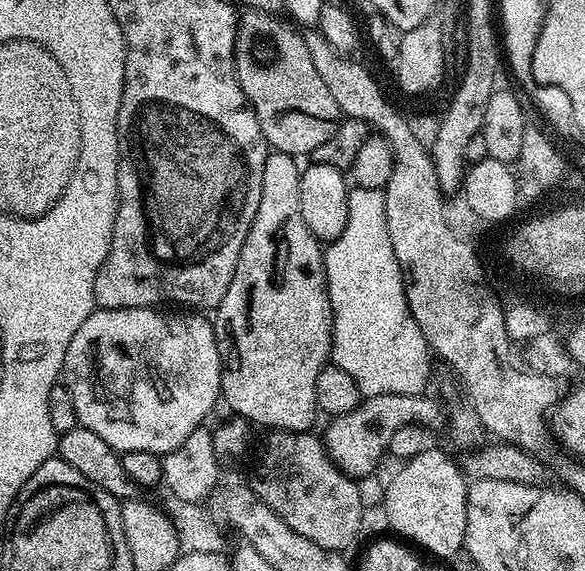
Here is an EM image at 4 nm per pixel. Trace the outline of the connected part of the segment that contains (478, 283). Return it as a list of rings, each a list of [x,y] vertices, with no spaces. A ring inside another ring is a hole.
[[[319,33],[305,34],[304,41],[306,49],[310,51],[310,61],[314,61],[318,77],[322,77],[326,89],[330,89],[330,97],[334,97],[341,116],[367,123],[373,132],[381,135],[390,145],[392,172],[388,186],[383,188],[386,228],[389,230],[390,245],[394,245],[394,257],[400,266],[400,274],[404,277],[408,308],[418,329],[422,329],[422,337],[426,337],[429,352],[437,360],[440,358],[464,382],[468,390],[467,402],[472,405],[489,436],[502,443],[513,443],[515,447],[529,453],[544,453],[540,451],[547,449],[548,439],[550,443],[550,423],[546,416],[562,398],[560,383],[548,375],[523,375],[508,360],[510,340],[504,324],[505,308],[496,300],[496,291],[485,282],[486,271],[480,268],[480,259],[474,249],[476,247],[472,243],[456,243],[452,235],[444,235],[444,219],[440,219],[440,211],[446,202],[446,195],[440,189],[429,148],[414,137],[407,118],[400,116],[388,104],[383,89],[372,80],[371,73],[362,64],[351,63],[348,60],[350,58],[331,47]]]

